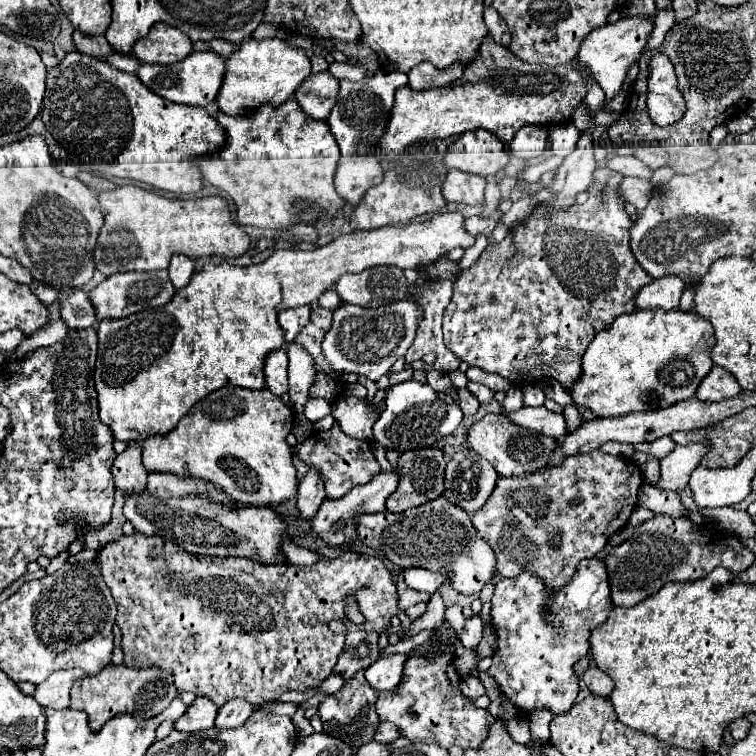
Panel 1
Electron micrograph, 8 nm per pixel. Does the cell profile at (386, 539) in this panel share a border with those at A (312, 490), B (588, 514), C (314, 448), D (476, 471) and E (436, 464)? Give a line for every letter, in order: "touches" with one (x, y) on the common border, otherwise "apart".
A: apart
B: touches (487, 542)
C: apart
D: touches (457, 505)
E: touches (412, 506)

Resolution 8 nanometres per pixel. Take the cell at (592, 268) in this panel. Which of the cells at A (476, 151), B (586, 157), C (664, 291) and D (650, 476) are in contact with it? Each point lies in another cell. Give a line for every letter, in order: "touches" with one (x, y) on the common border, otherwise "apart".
A: apart
B: touches (559, 207)
C: touches (639, 291)
D: apart

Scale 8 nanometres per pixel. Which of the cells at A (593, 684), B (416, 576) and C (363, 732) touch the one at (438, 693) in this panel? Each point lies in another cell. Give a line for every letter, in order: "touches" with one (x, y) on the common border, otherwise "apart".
A: apart
B: apart
C: touches (375, 708)

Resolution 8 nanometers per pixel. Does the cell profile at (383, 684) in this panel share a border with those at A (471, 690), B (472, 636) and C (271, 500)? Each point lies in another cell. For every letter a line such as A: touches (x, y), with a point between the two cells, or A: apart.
A: apart
B: apart
C: apart

